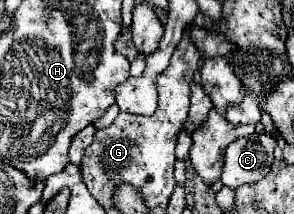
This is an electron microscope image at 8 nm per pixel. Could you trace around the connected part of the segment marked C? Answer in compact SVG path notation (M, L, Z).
M254 132L234 140L224 154L222 184L236 190L242 184L262 180L274 162L274 148L276 138L268 132Z

